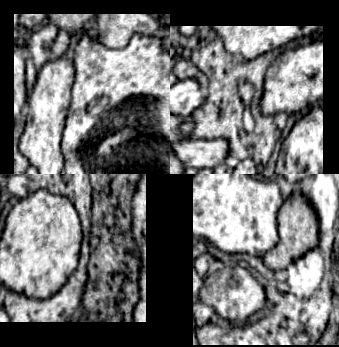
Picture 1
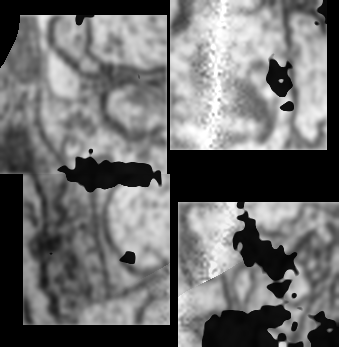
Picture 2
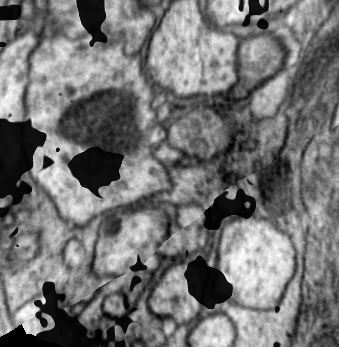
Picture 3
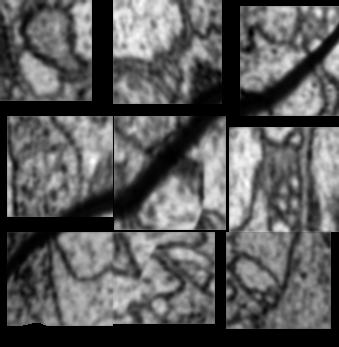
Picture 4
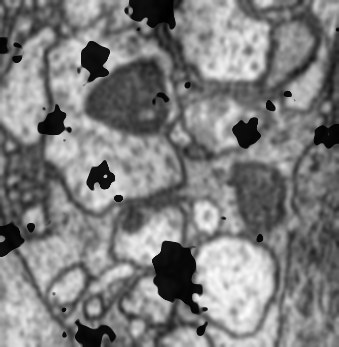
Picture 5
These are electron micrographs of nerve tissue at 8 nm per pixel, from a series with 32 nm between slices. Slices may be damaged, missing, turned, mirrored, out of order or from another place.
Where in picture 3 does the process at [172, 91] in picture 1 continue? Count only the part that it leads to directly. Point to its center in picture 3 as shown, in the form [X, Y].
[25, 249]

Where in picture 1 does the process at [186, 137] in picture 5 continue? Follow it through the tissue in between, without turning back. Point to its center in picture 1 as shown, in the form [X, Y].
[202, 313]

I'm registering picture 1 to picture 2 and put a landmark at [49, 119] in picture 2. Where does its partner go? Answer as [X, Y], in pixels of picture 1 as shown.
[321, 311]

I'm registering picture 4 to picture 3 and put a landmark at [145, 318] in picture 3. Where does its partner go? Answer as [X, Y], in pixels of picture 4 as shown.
[185, 296]

